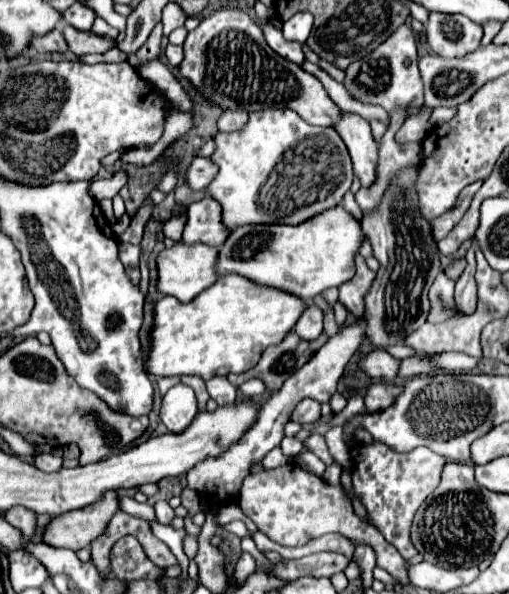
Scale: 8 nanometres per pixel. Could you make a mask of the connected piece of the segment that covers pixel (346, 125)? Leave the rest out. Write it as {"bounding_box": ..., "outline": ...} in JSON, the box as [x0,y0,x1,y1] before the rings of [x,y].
{"bounding_box":[333,111,377,187],"outline":[[[343,111],[343,119],[335,123],[333,127],[341,139],[345,141],[351,161],[353,161],[353,171],[361,179],[361,185],[367,187],[375,179],[375,165],[377,165],[377,143],[373,141],[371,127],[367,119]]]}

